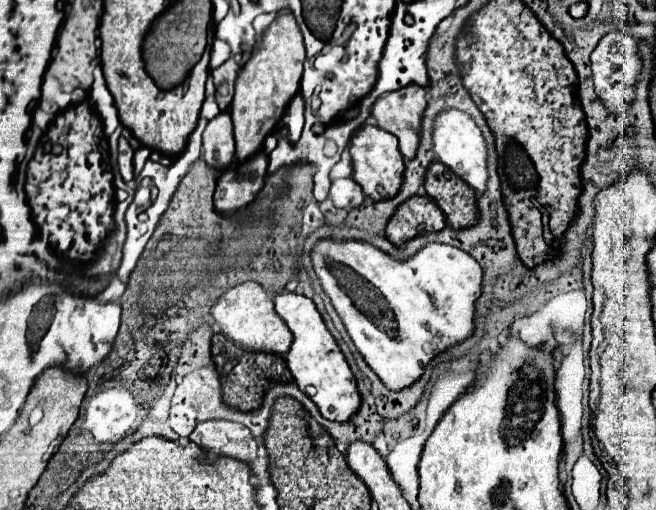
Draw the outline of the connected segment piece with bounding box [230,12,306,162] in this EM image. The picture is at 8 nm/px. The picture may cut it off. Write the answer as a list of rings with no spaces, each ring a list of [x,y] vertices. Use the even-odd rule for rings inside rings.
[[[290,12],[276,16],[268,32],[262,36],[260,48],[256,48],[248,60],[248,66],[240,70],[236,80],[236,94],[230,104],[230,118],[234,122],[234,140],[236,140],[236,160],[244,162],[264,148],[266,136],[270,136],[292,98],[300,90],[302,80],[302,62],[306,58],[304,40],[296,20]]]

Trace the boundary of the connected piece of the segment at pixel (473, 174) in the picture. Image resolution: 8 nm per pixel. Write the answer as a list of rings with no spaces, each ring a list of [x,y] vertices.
[[[446,110],[438,114],[434,122],[434,152],[438,160],[448,166],[458,178],[462,178],[476,192],[486,192],[488,182],[488,152],[486,140],[474,120],[460,110]]]

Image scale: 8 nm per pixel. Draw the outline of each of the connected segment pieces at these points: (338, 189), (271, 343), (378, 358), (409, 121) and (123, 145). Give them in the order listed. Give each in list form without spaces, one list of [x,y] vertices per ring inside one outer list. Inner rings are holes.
[[[352,178],[334,180],[332,188],[330,188],[330,200],[334,202],[336,208],[352,210],[364,202],[364,192]]]
[[[244,282],[238,288],[230,288],[214,304],[212,316],[220,326],[222,334],[244,350],[284,356],[292,346],[292,332],[288,330],[284,320],[280,320],[280,316],[276,314],[270,294],[264,288],[260,288],[256,282]]]
[[[320,240],[312,262],[354,346],[392,392],[410,388],[434,356],[474,334],[482,268],[460,248],[426,244],[414,258],[400,262],[364,242]]]
[[[412,84],[380,96],[372,108],[378,126],[400,140],[400,152],[406,160],[416,156],[426,104],[426,90]]]
[[[122,136],[120,140],[120,154],[118,154],[118,166],[120,166],[120,174],[124,178],[124,182],[130,182],[134,178],[134,150],[130,148],[130,142]]]

